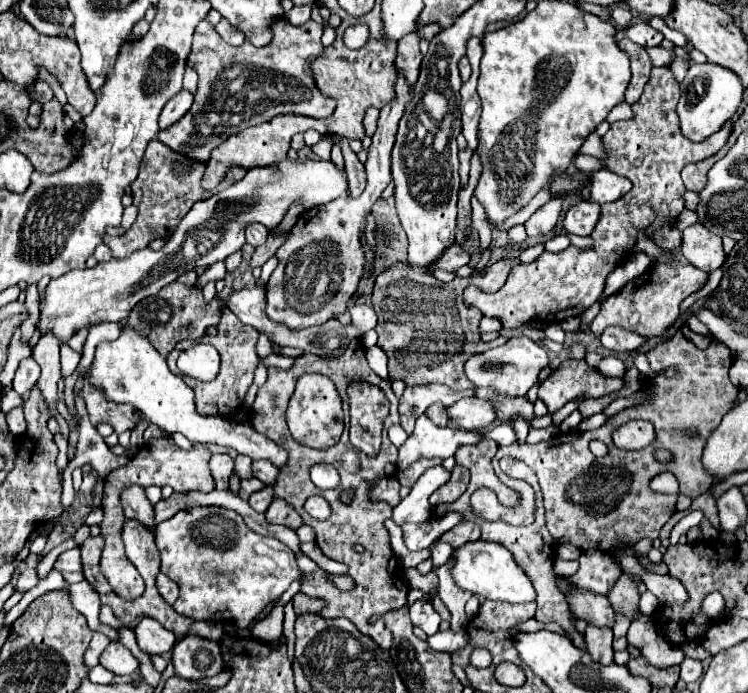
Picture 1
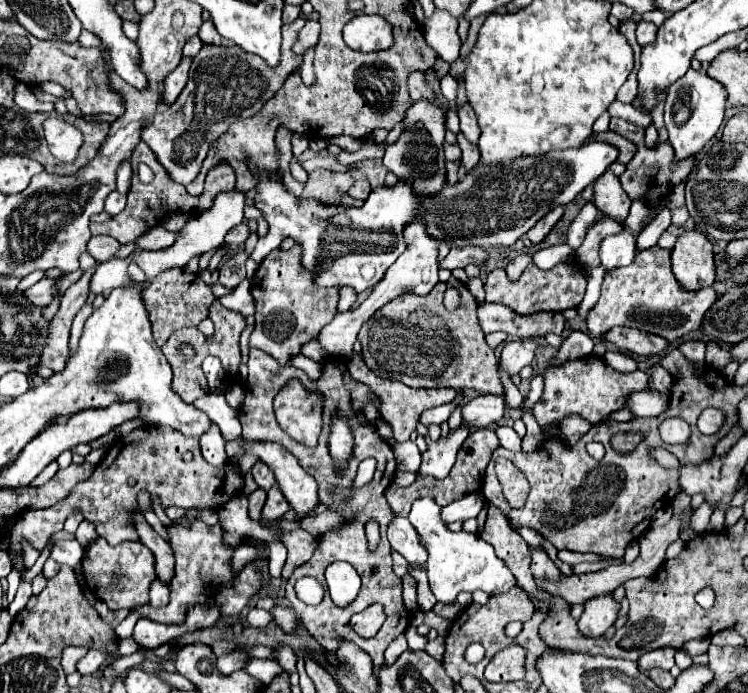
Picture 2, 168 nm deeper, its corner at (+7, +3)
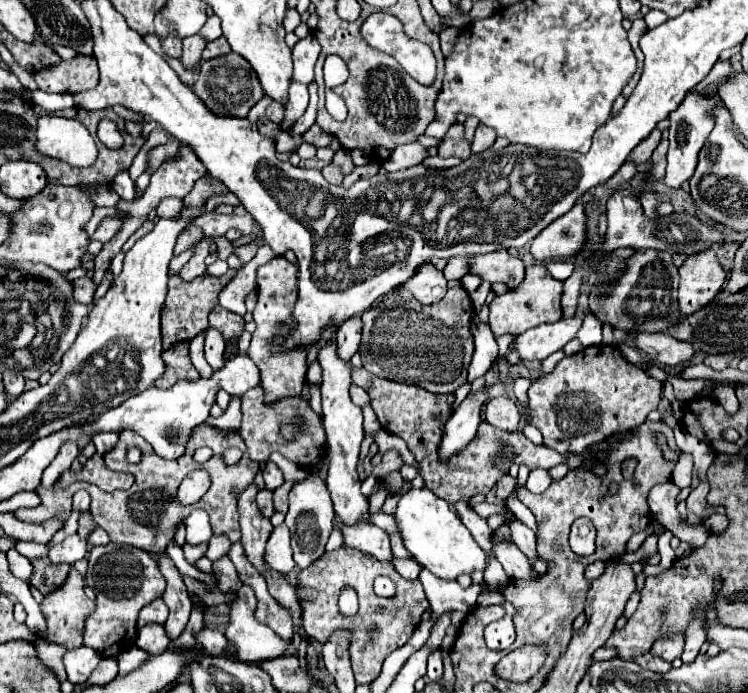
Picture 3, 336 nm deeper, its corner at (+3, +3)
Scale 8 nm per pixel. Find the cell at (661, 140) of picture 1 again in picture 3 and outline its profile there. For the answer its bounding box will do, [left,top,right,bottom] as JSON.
[490,265,562,335]

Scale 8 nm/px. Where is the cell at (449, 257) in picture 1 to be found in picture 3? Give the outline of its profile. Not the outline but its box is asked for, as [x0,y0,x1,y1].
[470,249,524,291]

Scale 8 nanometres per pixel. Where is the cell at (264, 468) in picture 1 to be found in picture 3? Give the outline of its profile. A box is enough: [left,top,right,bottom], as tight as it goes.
[262,461,284,491]

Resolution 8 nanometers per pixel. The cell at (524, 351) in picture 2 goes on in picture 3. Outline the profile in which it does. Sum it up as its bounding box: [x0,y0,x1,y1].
[516,315,582,361]

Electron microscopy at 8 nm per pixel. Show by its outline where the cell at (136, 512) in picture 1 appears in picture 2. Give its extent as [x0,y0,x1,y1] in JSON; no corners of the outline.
[130,511,174,583]

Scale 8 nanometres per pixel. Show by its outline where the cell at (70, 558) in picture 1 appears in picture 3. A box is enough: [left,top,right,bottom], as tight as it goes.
[48,535,86,565]

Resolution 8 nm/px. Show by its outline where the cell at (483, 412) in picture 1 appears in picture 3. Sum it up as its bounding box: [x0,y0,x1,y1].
[486,397,520,431]

